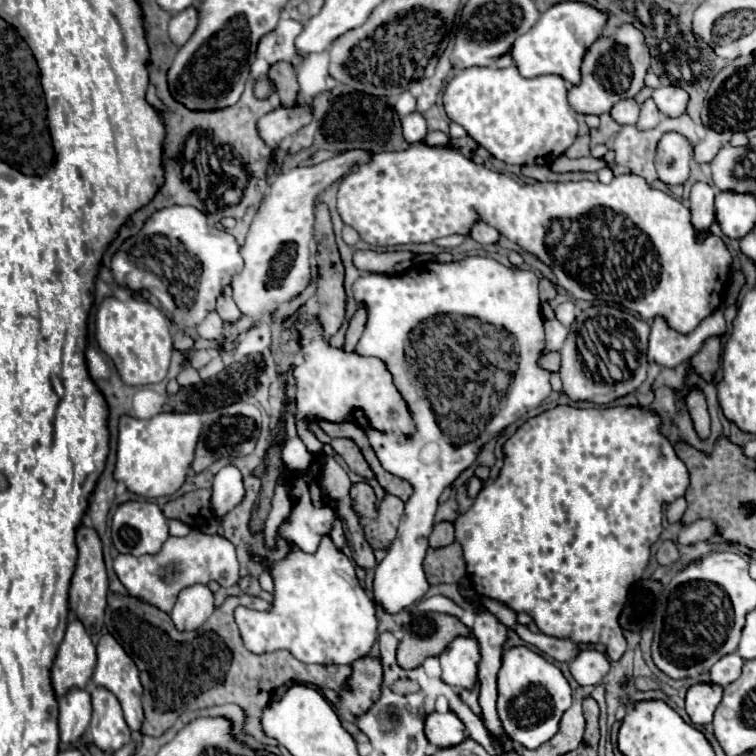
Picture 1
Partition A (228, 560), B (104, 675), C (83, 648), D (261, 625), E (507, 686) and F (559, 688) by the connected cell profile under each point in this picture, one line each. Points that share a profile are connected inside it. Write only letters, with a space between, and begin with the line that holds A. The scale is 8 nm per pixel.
A
B
C
D
E F

